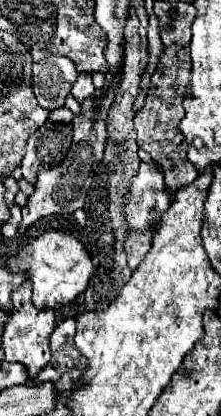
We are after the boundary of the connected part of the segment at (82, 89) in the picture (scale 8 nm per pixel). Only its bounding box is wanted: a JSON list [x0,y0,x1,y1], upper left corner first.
[71,73,95,103]

